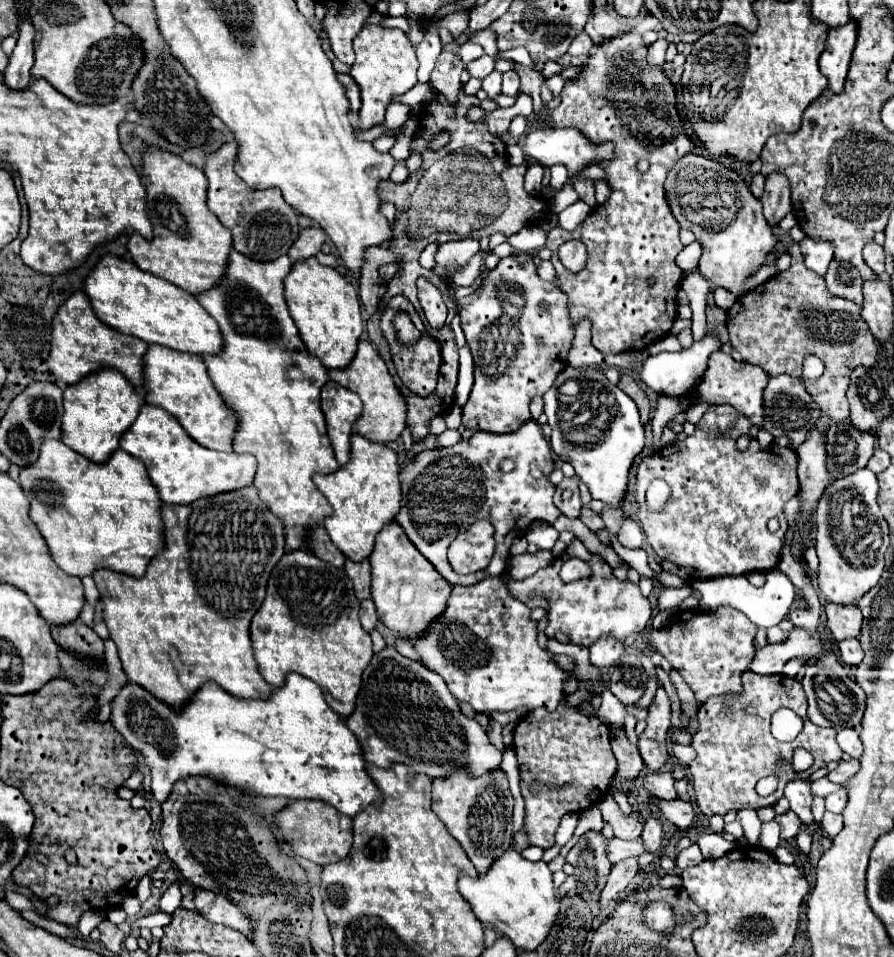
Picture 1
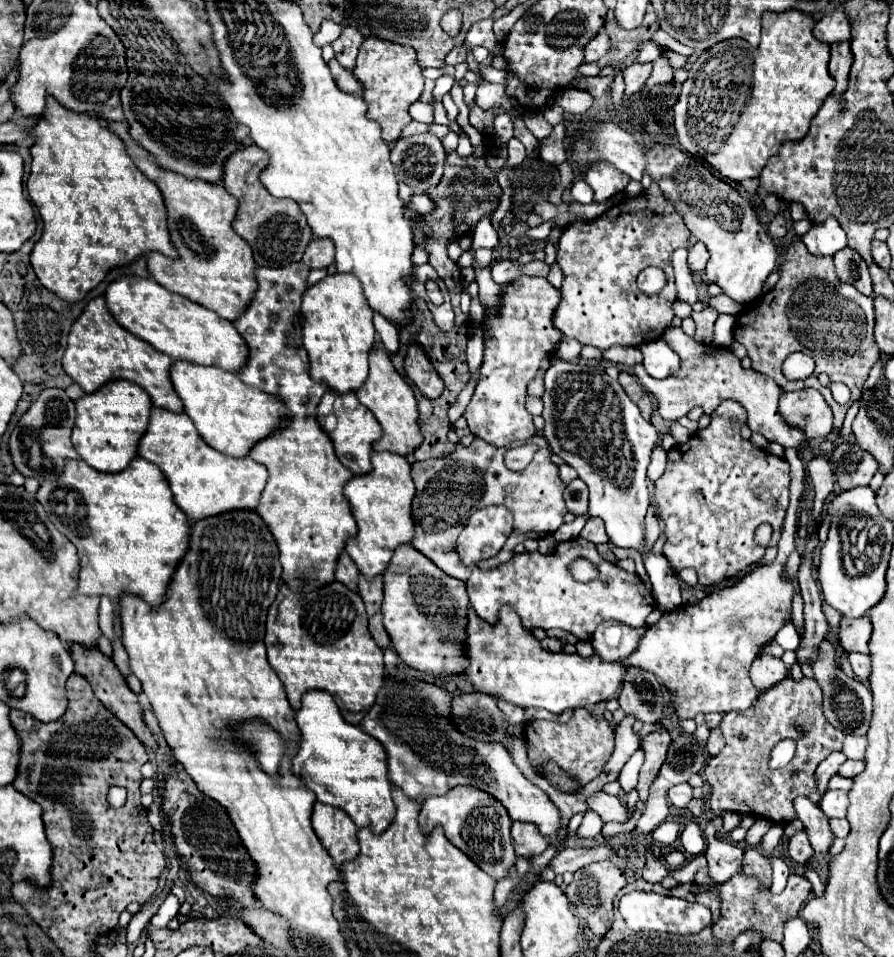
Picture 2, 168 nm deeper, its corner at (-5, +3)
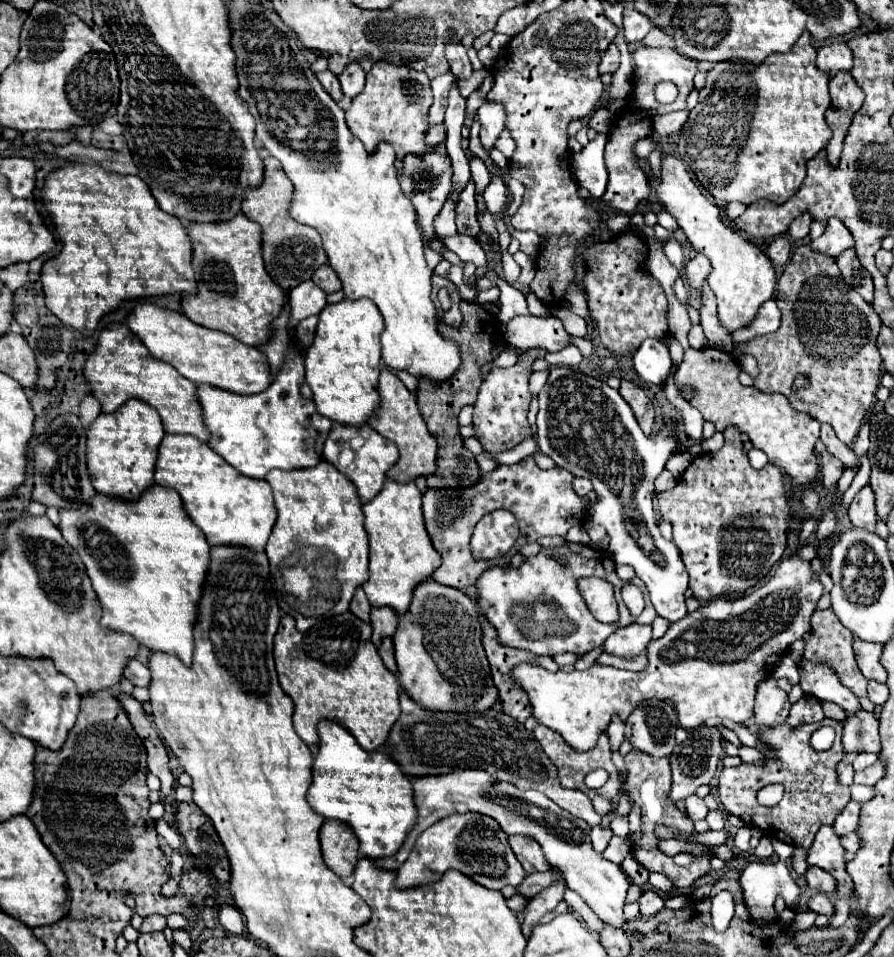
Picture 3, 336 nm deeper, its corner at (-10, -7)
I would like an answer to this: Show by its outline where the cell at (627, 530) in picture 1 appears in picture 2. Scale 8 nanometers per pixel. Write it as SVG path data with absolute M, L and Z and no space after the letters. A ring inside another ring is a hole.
M558 360L544 376L544 430L542 436L548 440L550 450L560 456L568 466L572 466L578 476L588 484L590 488L590 502L588 502L588 514L576 516L572 524L562 524L560 530L556 530L552 536L556 542L578 538L582 526L588 518L598 516L606 524L608 540L618 548L630 548L636 550L642 556L646 574L652 582L652 594L656 600L656 606L660 612L676 610L682 604L680 598L680 580L676 572L672 570L670 562L664 554L654 554L644 544L644 516L650 500L648 492L648 480L646 480L646 468L650 464L650 454L660 442L658 430L646 422L638 410L638 406L624 394L618 380L612 380L606 372L592 370L582 364L564 362ZM584 416L592 416L594 426L600 426L600 432L594 436L596 444L600 444L598 438L602 438L602 446L598 450L592 446L594 442L586 440L586 430L582 426Z

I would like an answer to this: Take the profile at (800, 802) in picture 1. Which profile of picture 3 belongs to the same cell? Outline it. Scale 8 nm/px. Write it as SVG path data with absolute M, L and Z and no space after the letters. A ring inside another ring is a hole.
M821 826L813 846L809 848L809 864L823 868L837 880L839 898L835 902L835 914L831 918L831 926L841 926L849 918L849 894L853 892L853 882L845 870L845 848L839 842L839 836L831 826Z

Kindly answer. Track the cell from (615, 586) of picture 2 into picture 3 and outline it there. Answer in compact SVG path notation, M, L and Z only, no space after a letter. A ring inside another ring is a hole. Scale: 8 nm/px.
M565 542L555 552L551 548L541 548L537 556L529 556L521 568L491 568L487 570L473 588L473 602L477 610L489 620L489 624L497 630L497 640L509 648L529 650L533 654L561 654L561 652L573 652L577 656L597 648L603 644L603 640L613 634L621 626L629 626L633 622L637 624L651 624L657 616L651 600L647 598L645 584L635 578L635 586L639 586L645 594L645 610L639 618L633 618L627 610L627 606L621 600L621 586L623 582L615 574L613 560L591 546L583 544L569 544ZM559 558L565 558L565 562L559 562ZM597 576L613 584L615 598L619 604L619 622L615 624L601 624L595 616L591 616L585 600L581 598L581 592L577 588L577 580ZM549 606L555 606L559 612L547 610ZM535 626L543 630L543 638L535 638Z

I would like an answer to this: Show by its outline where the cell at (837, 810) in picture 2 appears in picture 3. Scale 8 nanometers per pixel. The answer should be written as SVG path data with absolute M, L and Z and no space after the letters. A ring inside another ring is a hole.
M849 802L849 804L837 814L837 818L835 818L835 822L833 822L833 830L835 830L839 836L857 830L859 810L861 810L861 804L859 804L859 802Z

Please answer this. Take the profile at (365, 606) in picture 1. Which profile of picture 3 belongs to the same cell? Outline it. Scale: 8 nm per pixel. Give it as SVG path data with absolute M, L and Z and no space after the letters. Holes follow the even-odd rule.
M385 638L385 640L381 642L379 656L383 658L385 666L387 666L391 672L397 672L397 664L395 664L395 658L393 658L393 640L391 640L391 638Z

